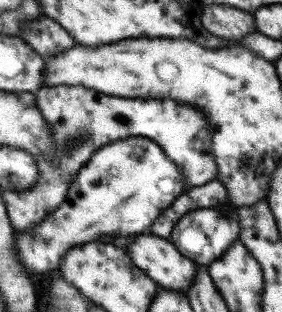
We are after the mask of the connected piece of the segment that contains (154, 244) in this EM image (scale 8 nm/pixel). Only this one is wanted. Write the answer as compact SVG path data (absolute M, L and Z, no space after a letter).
M144 232L134 235L127 249L130 258L162 289L185 292L194 281L196 265L183 257L173 244Z

